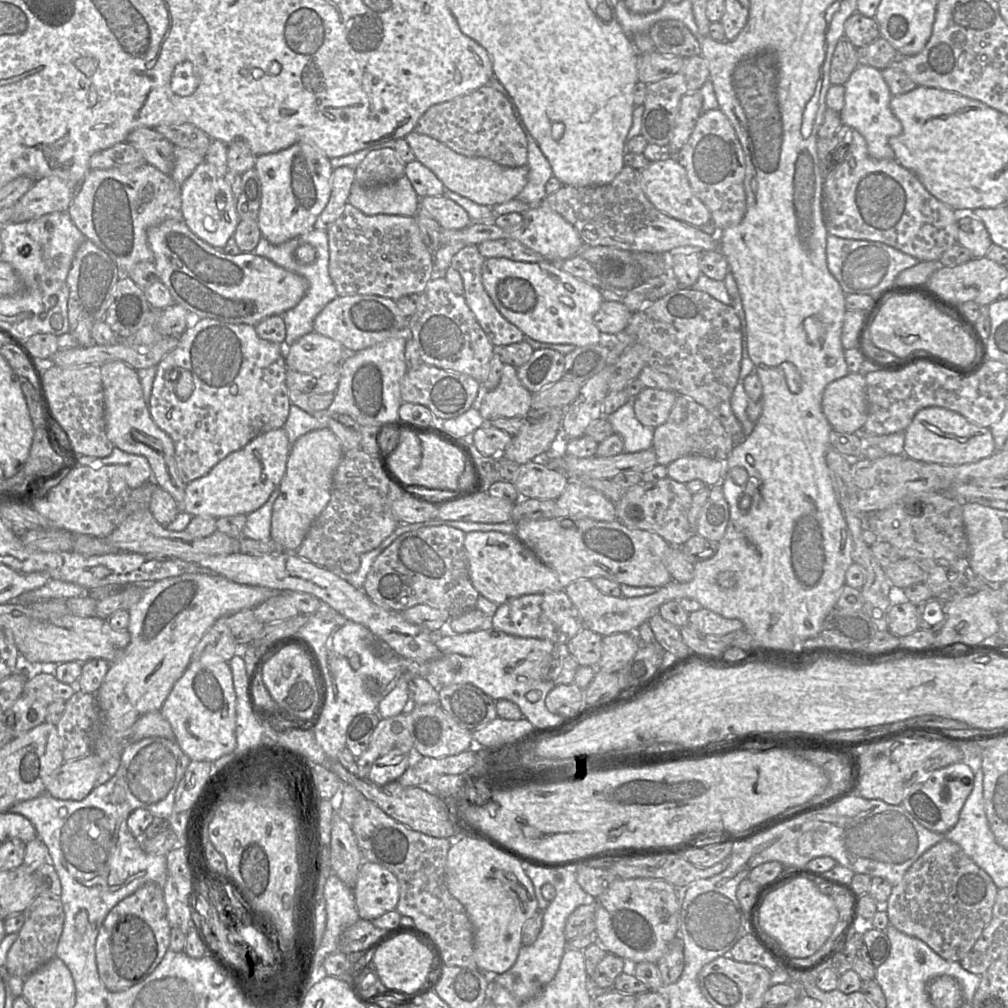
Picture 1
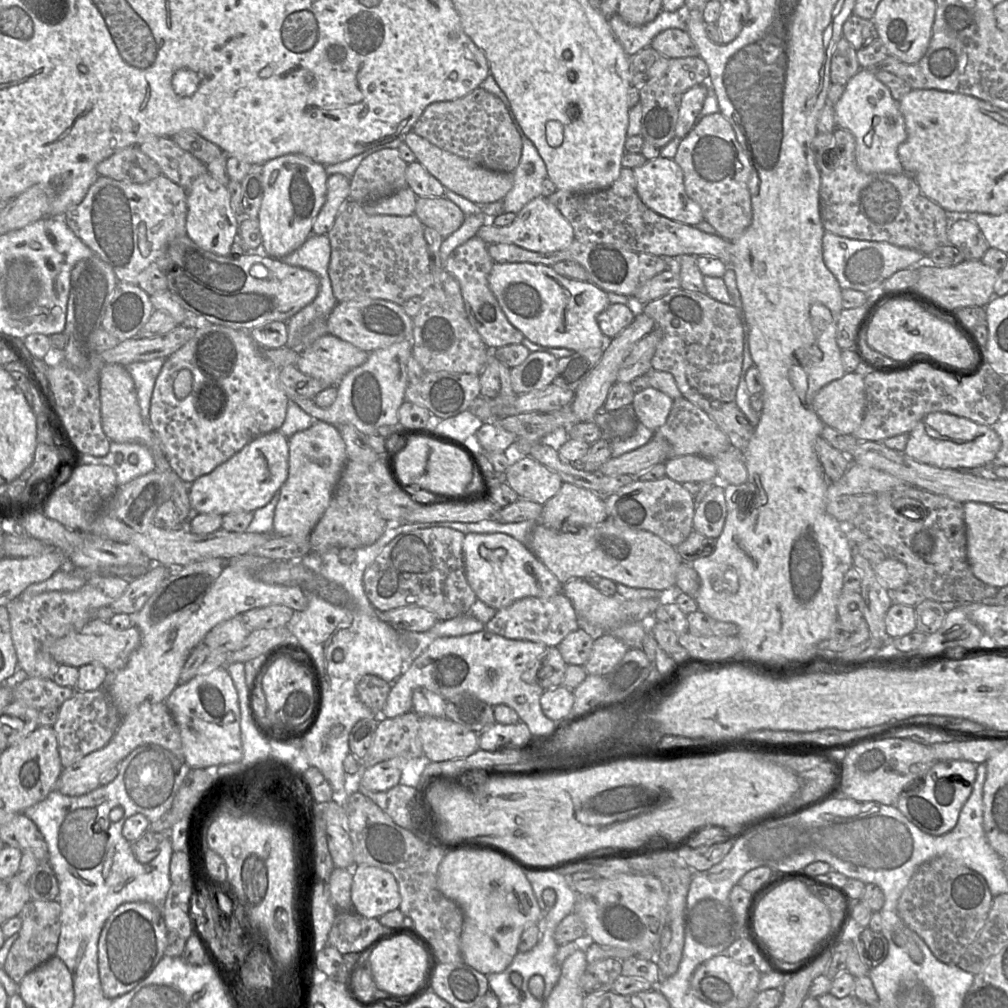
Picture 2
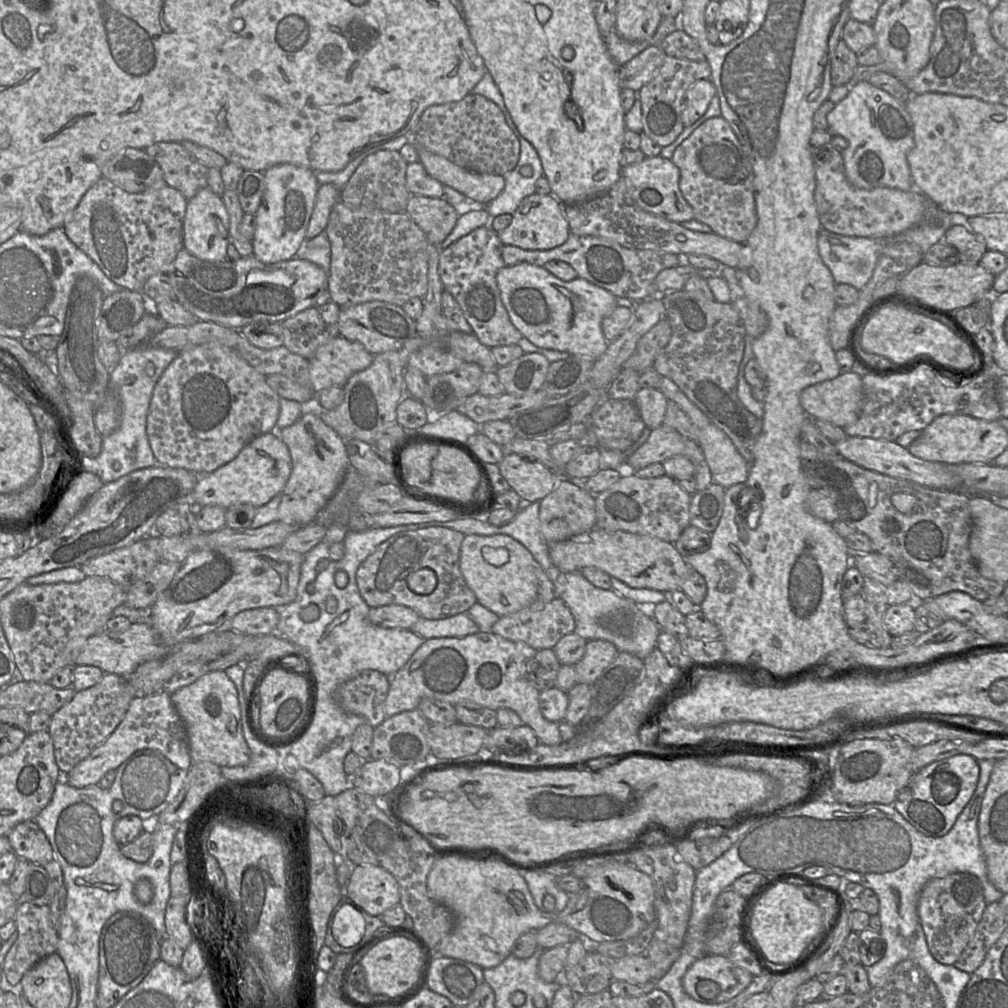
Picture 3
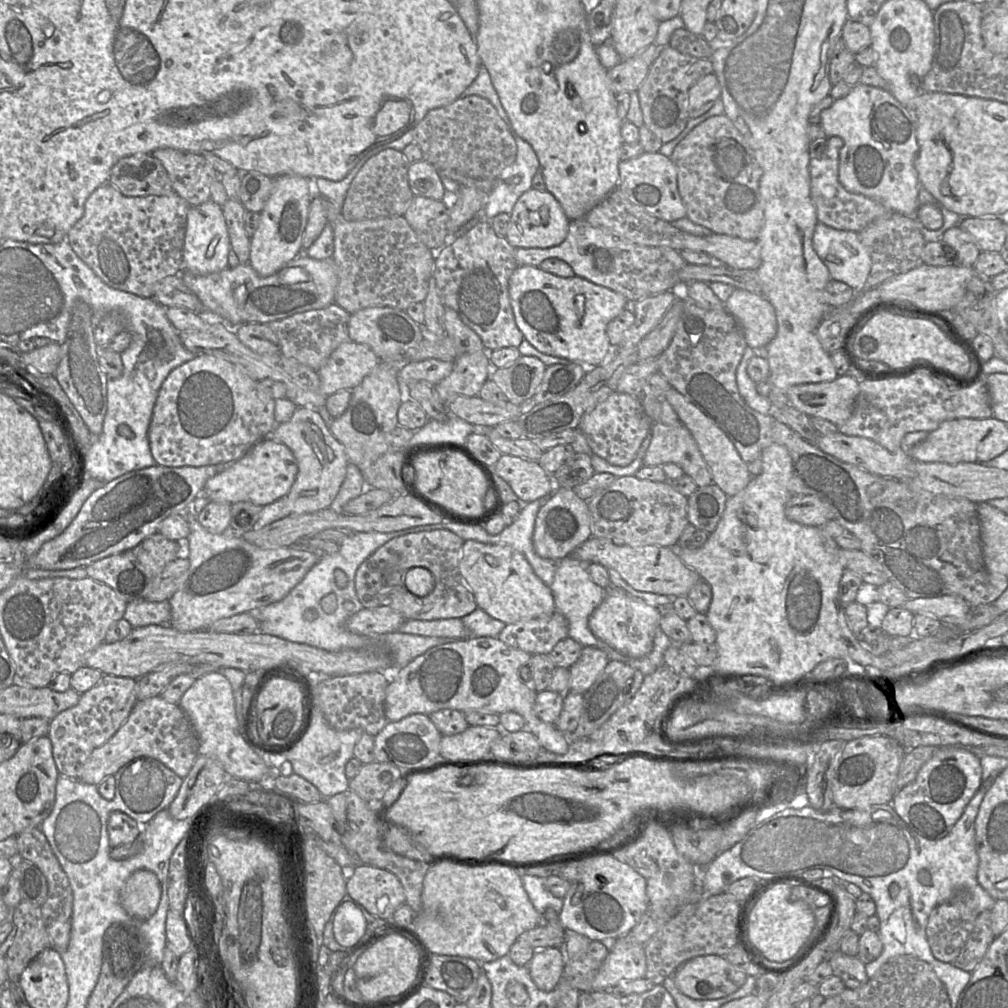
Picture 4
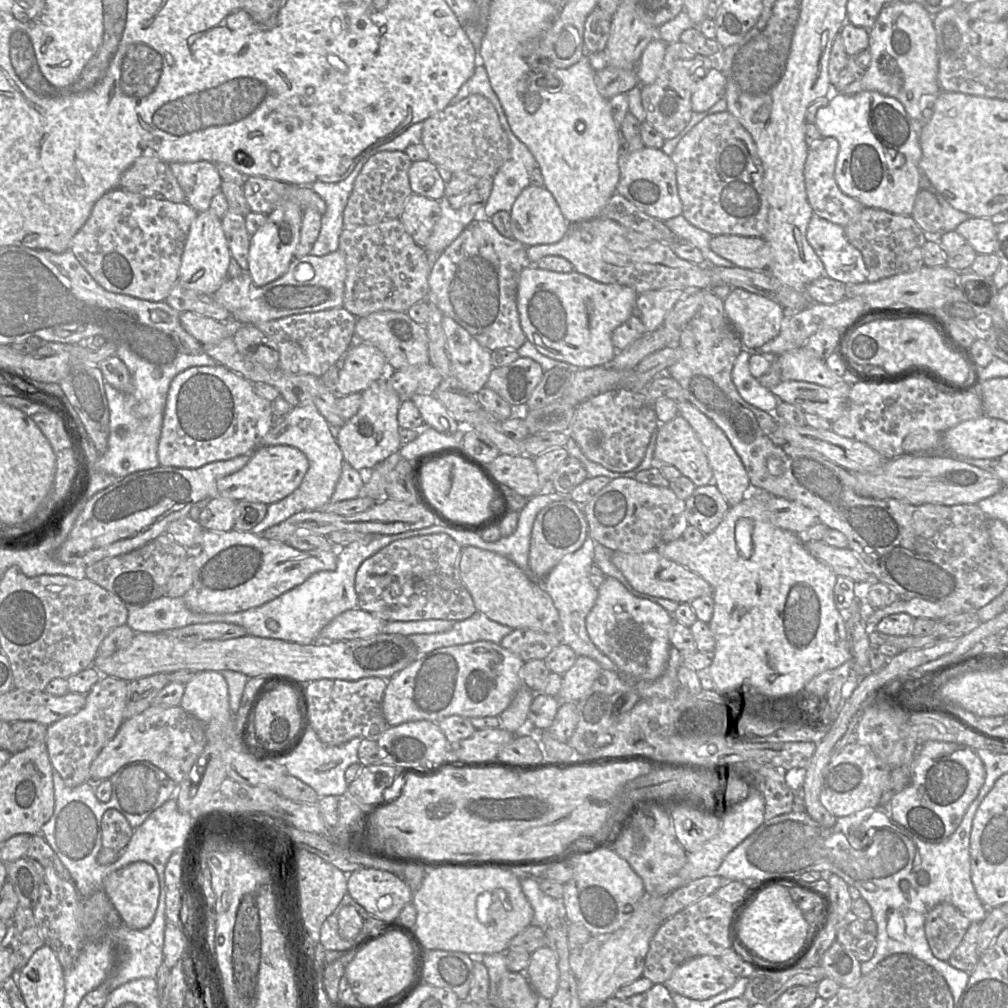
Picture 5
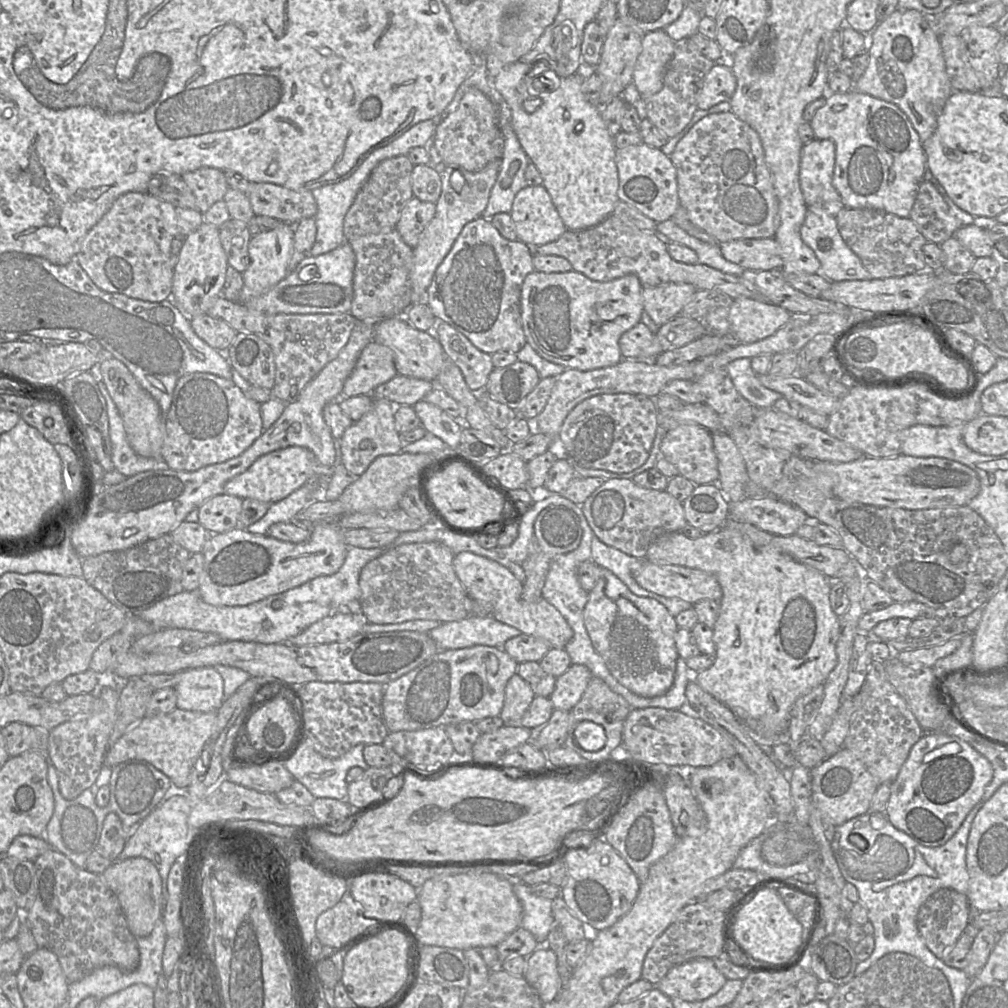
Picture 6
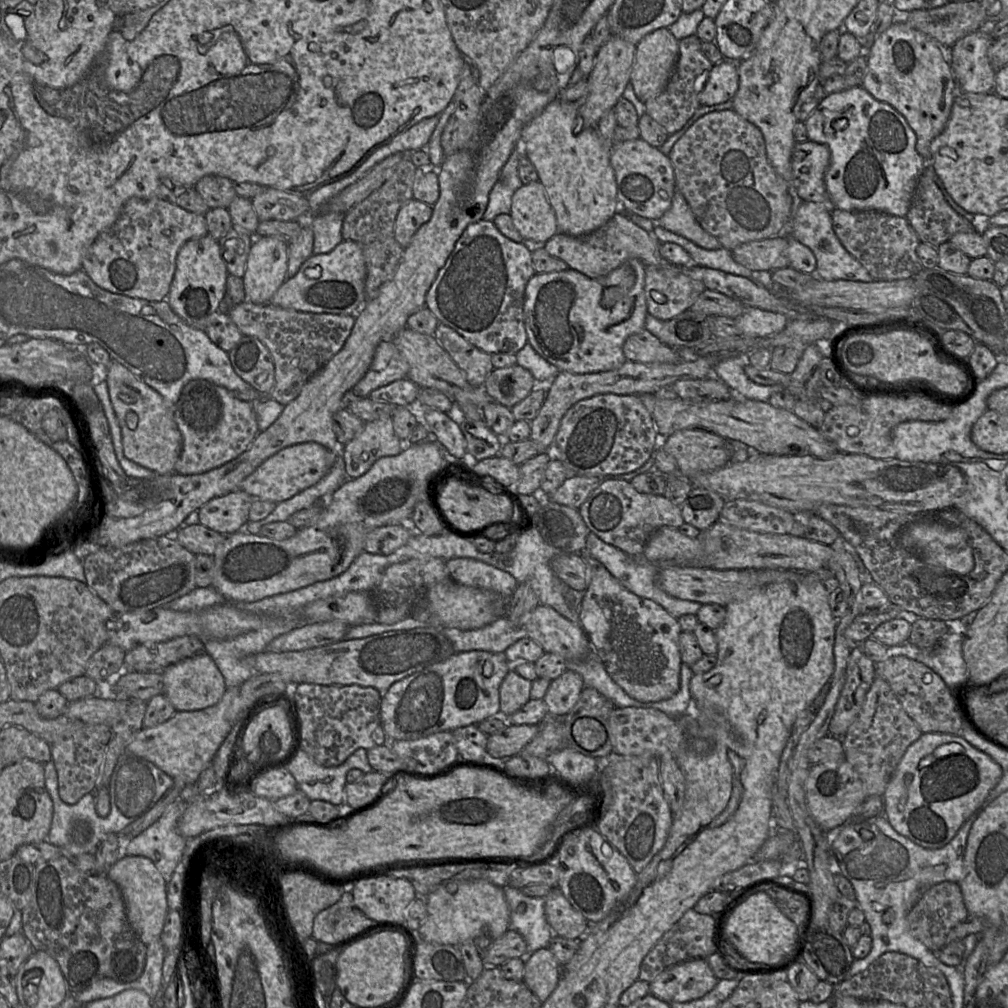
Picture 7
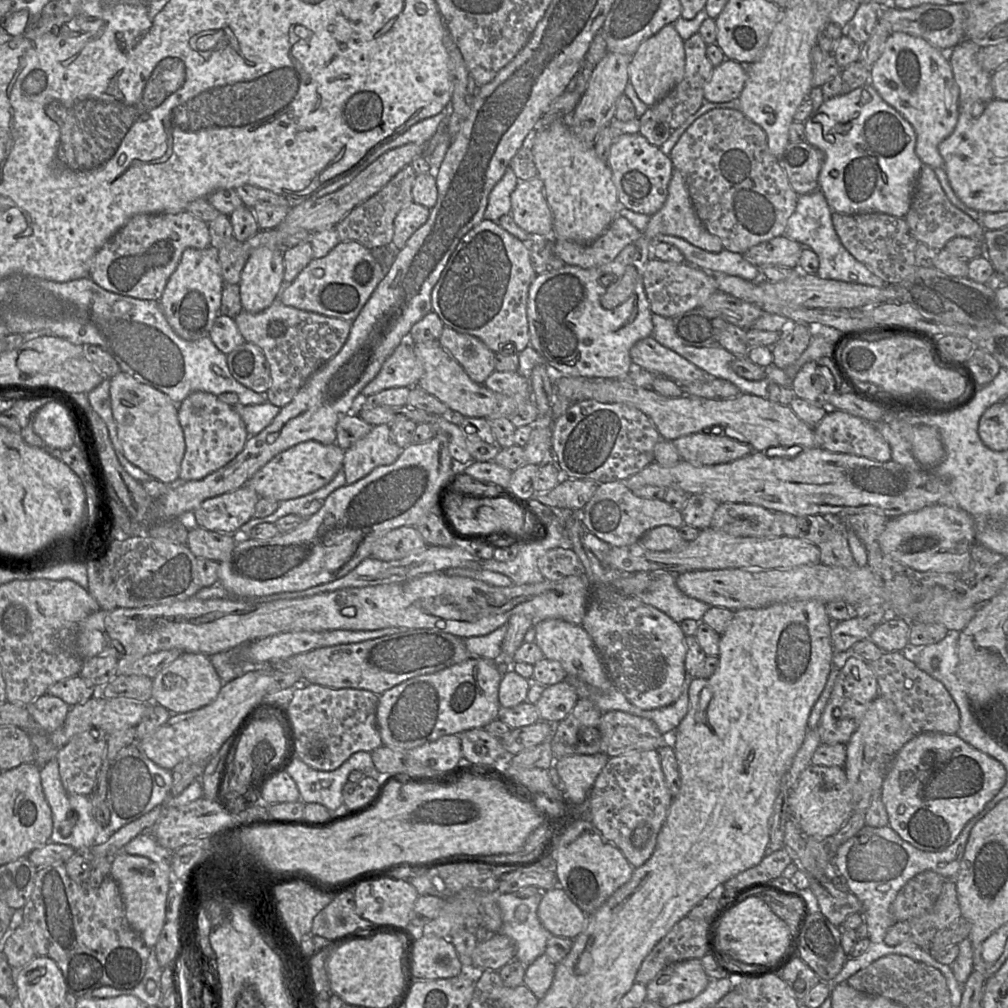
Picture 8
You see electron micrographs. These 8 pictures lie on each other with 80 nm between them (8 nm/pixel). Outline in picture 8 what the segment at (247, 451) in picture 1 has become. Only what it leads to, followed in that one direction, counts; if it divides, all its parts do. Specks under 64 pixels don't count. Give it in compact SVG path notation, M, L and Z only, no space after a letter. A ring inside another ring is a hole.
M302 442L276 455L253 475L247 485L260 497L278 502L305 496L327 485L335 477L343 468L344 454L345 451L336 443Z

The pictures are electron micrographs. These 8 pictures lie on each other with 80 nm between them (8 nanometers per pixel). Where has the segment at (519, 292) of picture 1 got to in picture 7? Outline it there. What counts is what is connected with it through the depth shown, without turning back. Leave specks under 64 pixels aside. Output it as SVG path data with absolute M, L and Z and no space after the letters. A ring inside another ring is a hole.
M631 258L611 271L603 278L589 278L586 275L568 268L564 271L535 273L528 281L525 289L524 323L528 343L547 362L560 371L576 374L605 372L621 367L626 361L623 345L626 339L645 328L648 314L645 299L646 266L637 258ZM627 270L634 270L636 281L634 286L613 307L604 308L601 298L606 287L617 286Z

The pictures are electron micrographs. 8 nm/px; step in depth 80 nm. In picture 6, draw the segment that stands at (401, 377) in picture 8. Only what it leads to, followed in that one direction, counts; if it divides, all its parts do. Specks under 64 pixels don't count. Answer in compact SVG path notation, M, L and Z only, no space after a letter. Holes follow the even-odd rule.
M372 340L362 350L354 370L345 380L342 396L369 395L396 375L392 350Z

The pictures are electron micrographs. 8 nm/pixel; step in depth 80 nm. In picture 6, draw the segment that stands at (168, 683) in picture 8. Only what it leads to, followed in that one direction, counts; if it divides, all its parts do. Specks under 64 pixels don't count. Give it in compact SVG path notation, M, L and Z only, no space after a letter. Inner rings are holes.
M201 667L178 673L178 683L174 687L177 694L177 708L196 712L217 712L225 700L224 681L215 667Z

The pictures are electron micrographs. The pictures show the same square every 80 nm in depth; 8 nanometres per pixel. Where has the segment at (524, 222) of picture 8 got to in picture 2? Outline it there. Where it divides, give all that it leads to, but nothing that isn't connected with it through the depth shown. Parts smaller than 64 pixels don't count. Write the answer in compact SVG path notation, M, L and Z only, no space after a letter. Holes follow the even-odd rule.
M536 197L528 202L508 226L497 227L493 224L483 225L476 234L487 244L507 243L538 252L552 253L563 250L575 240L571 224L564 218L555 205L545 197Z

